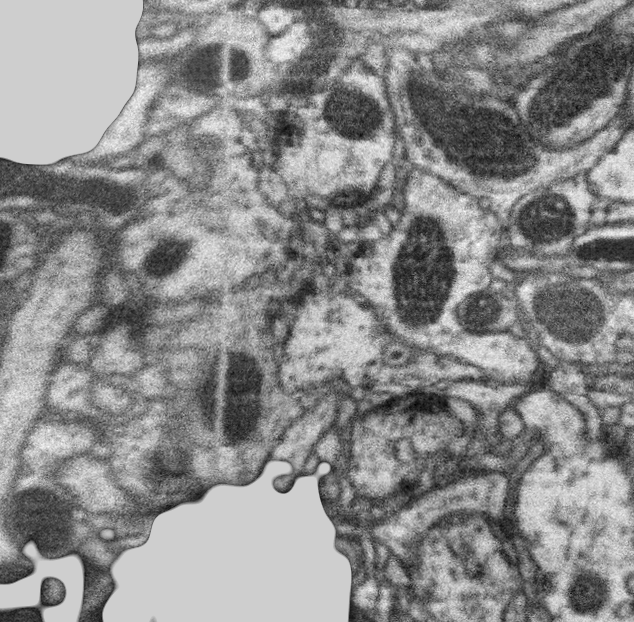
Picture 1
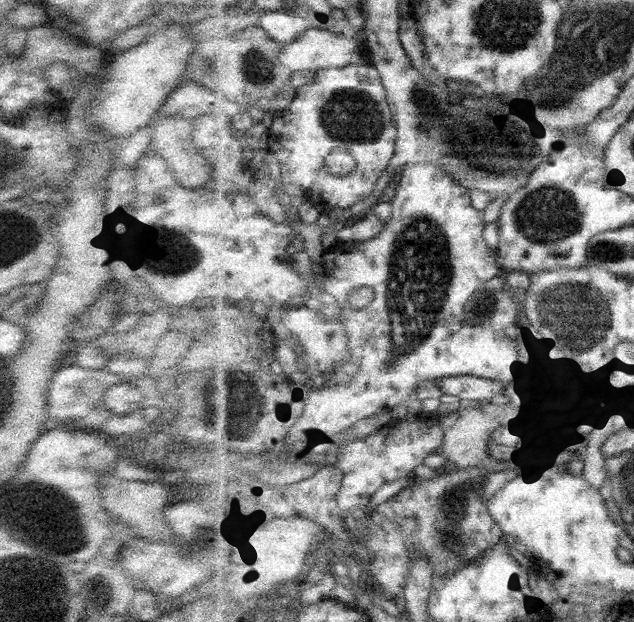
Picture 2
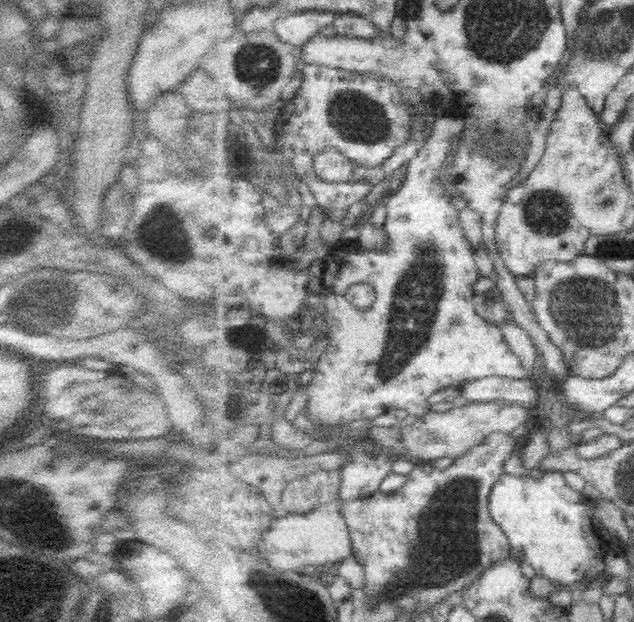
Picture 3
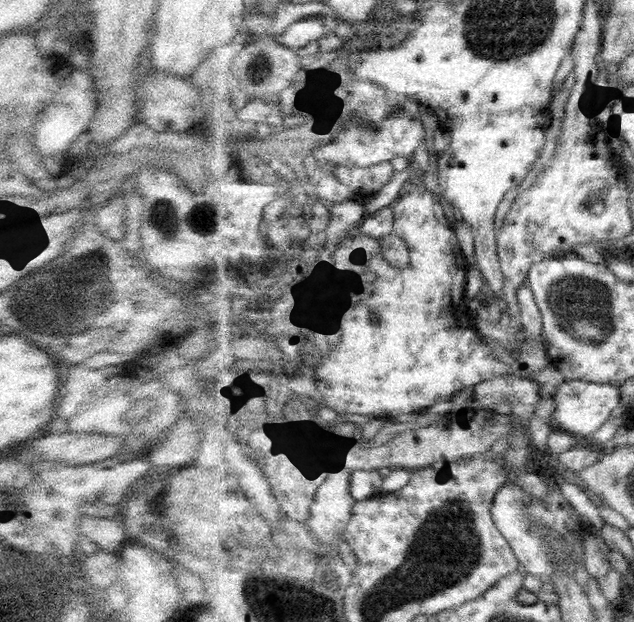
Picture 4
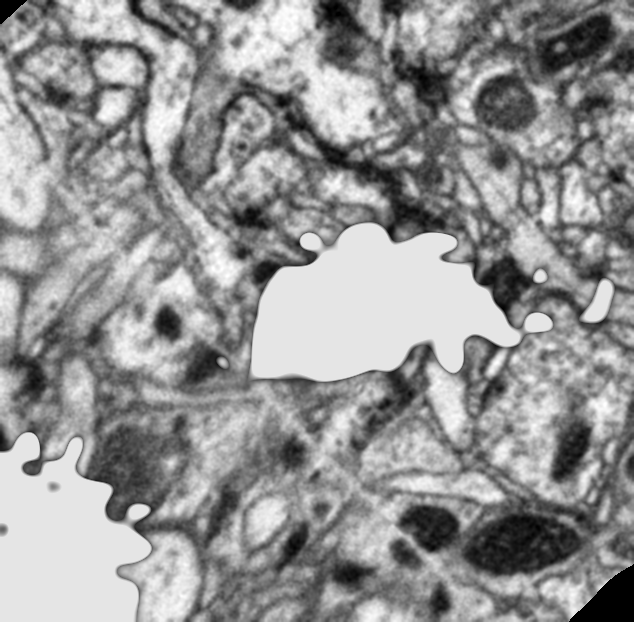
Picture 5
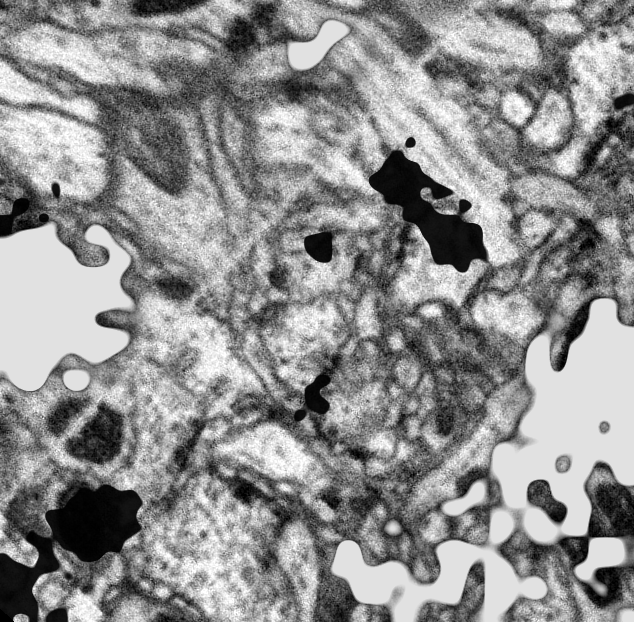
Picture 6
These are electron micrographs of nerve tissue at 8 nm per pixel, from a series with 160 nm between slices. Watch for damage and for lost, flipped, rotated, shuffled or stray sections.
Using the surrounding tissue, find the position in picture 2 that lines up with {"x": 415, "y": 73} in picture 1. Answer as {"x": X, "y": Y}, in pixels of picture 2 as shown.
{"x": 418, "y": 82}

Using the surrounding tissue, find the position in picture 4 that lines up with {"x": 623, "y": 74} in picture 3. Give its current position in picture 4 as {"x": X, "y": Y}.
{"x": 633, "y": 68}

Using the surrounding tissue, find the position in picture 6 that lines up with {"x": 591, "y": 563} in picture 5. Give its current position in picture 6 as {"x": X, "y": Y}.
{"x": 72, "y": 591}

